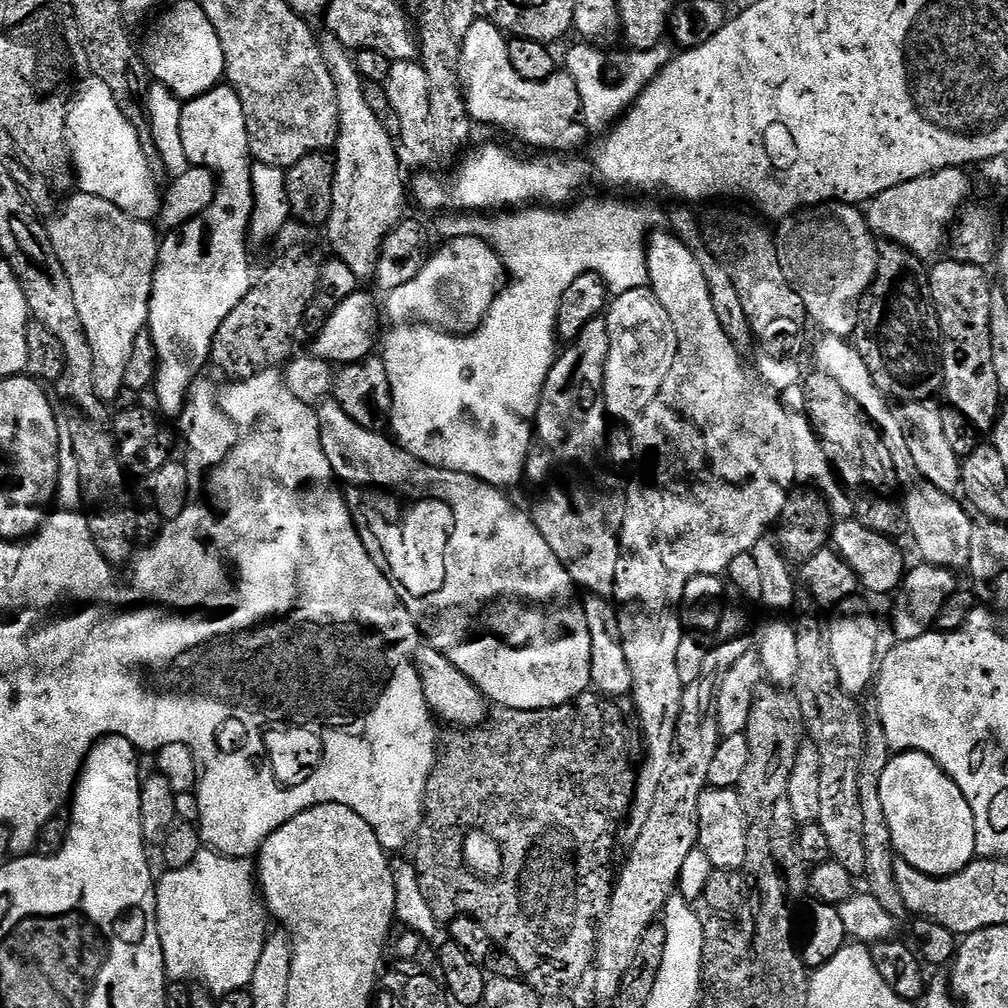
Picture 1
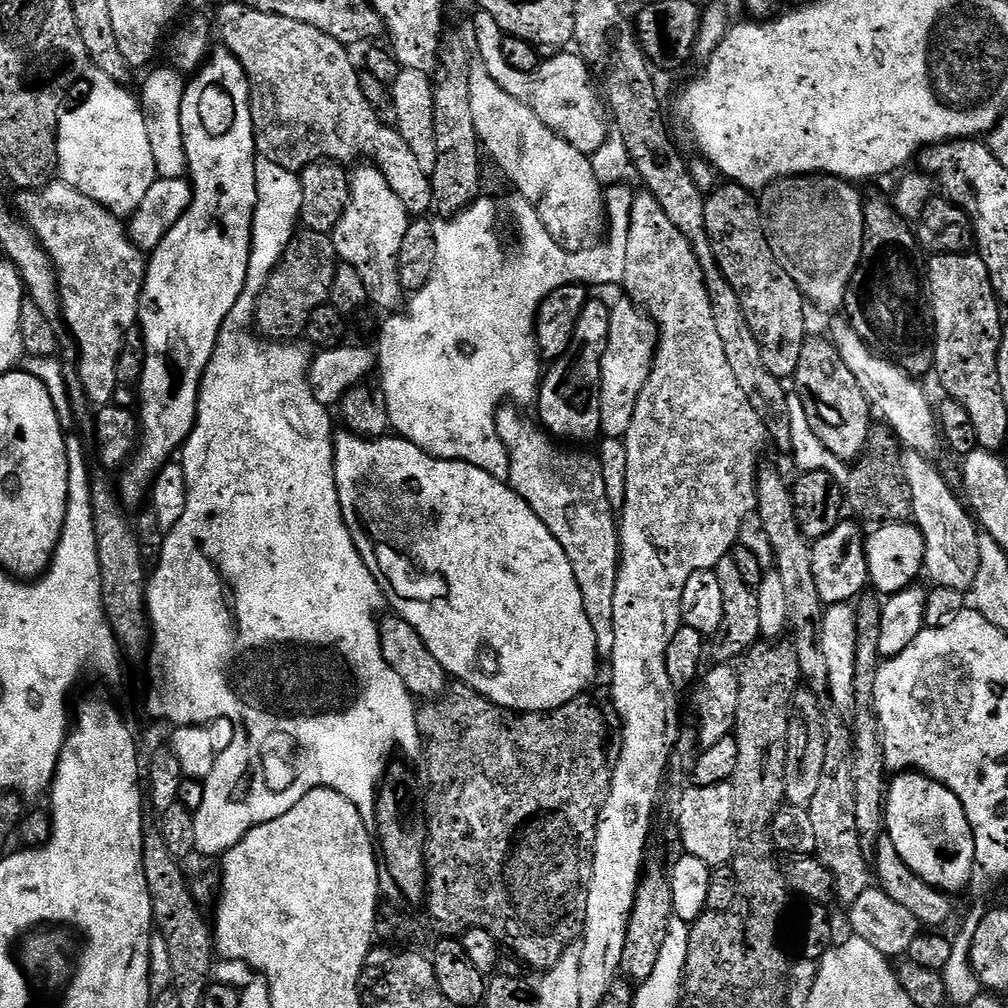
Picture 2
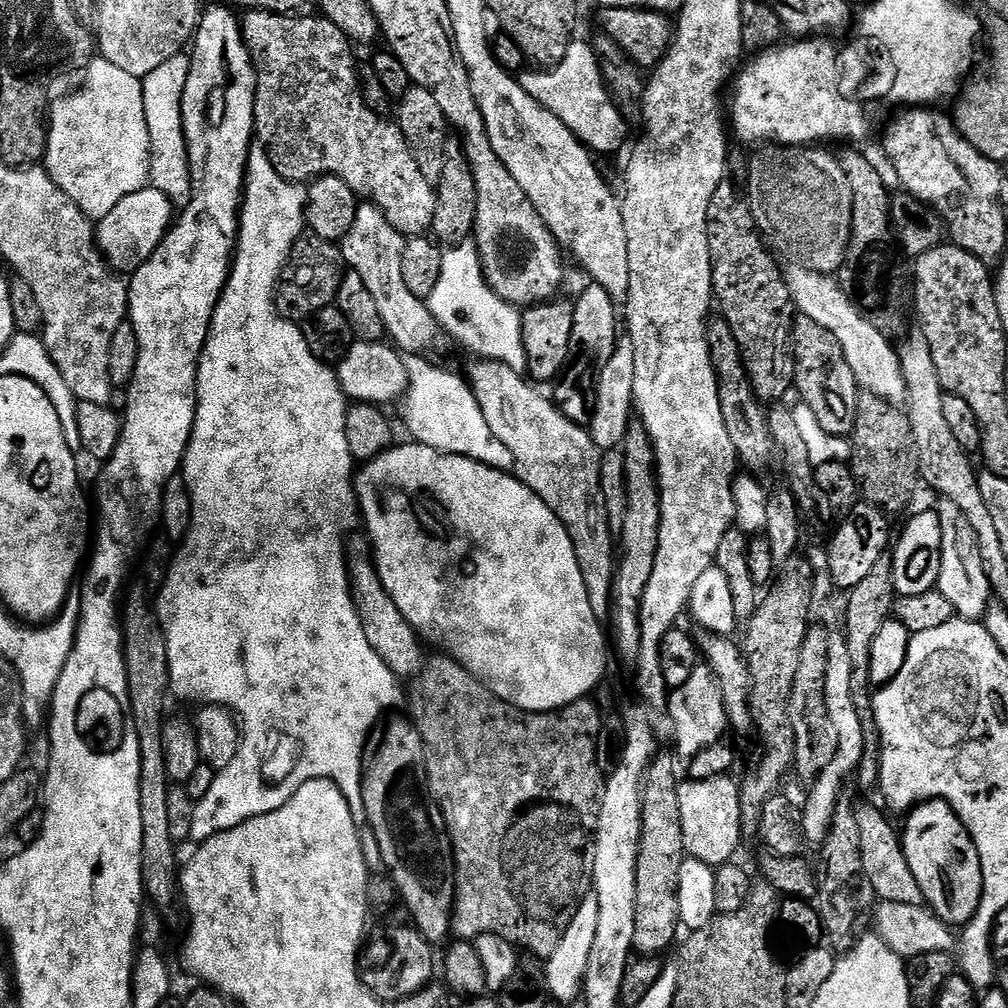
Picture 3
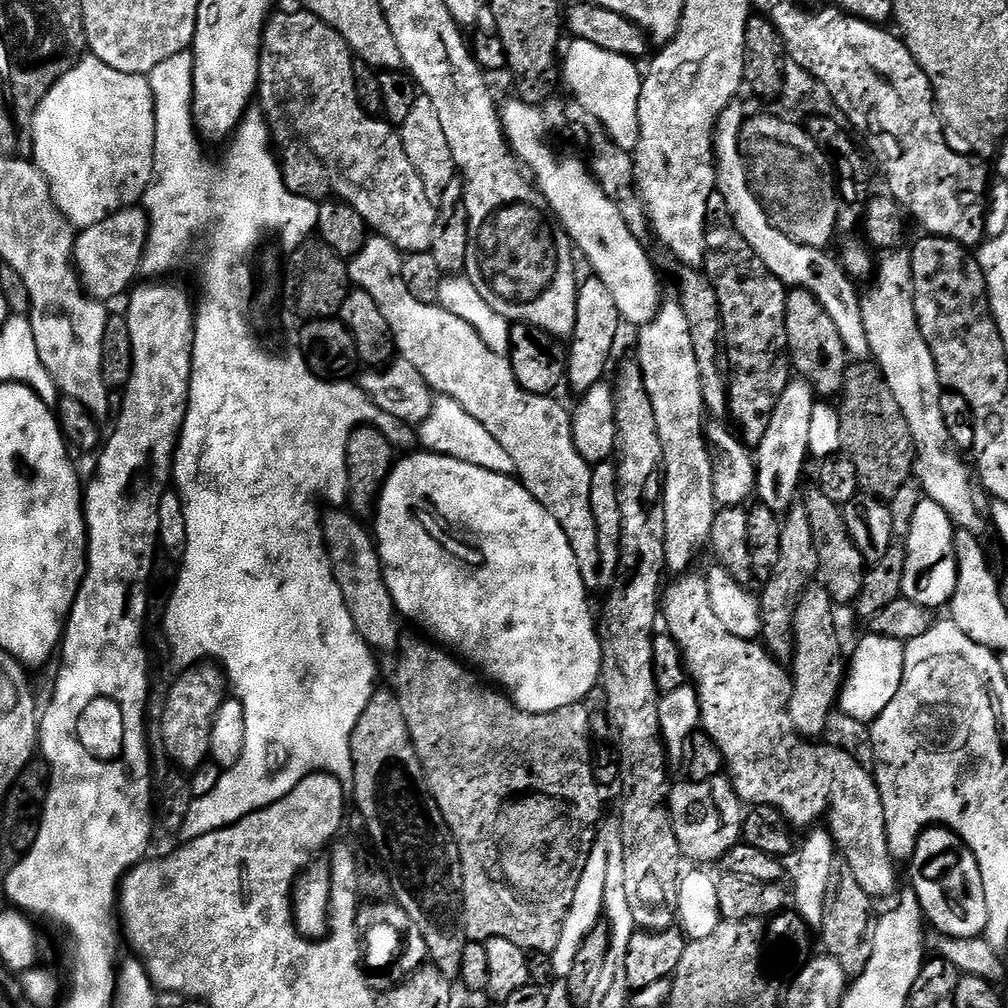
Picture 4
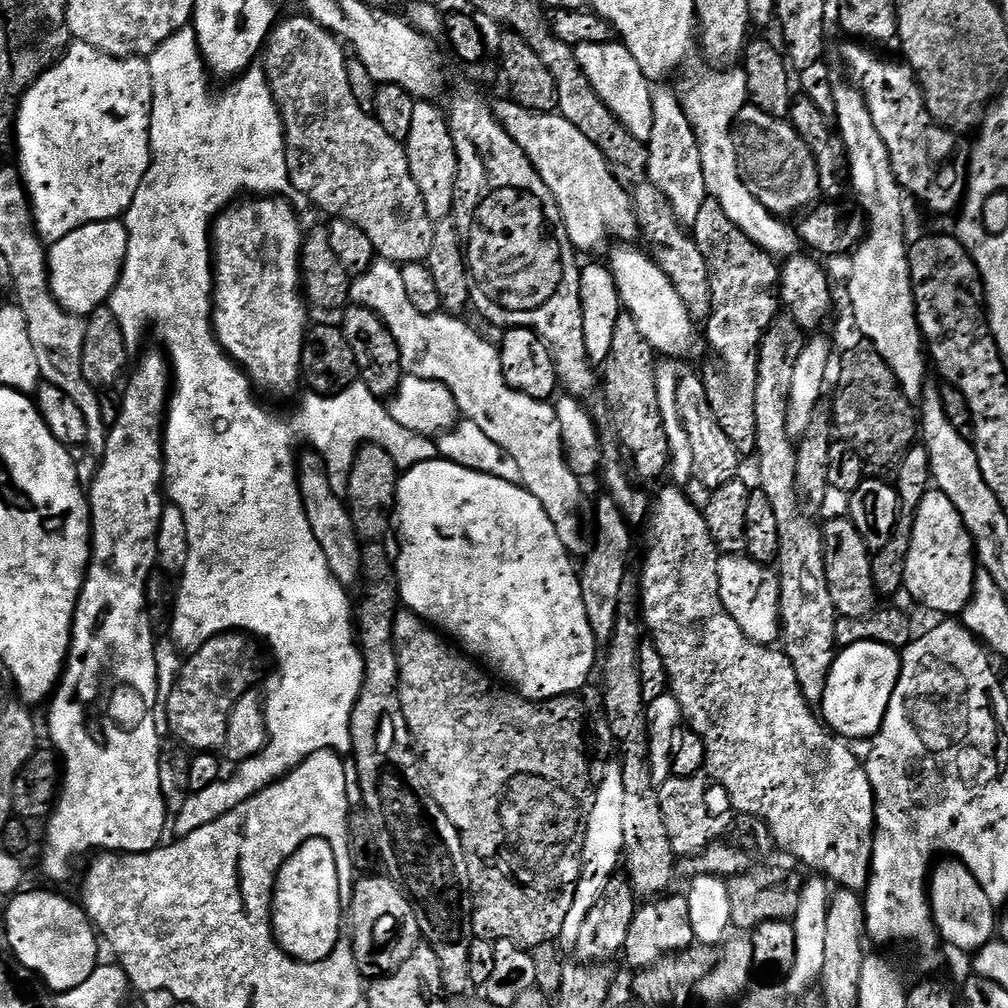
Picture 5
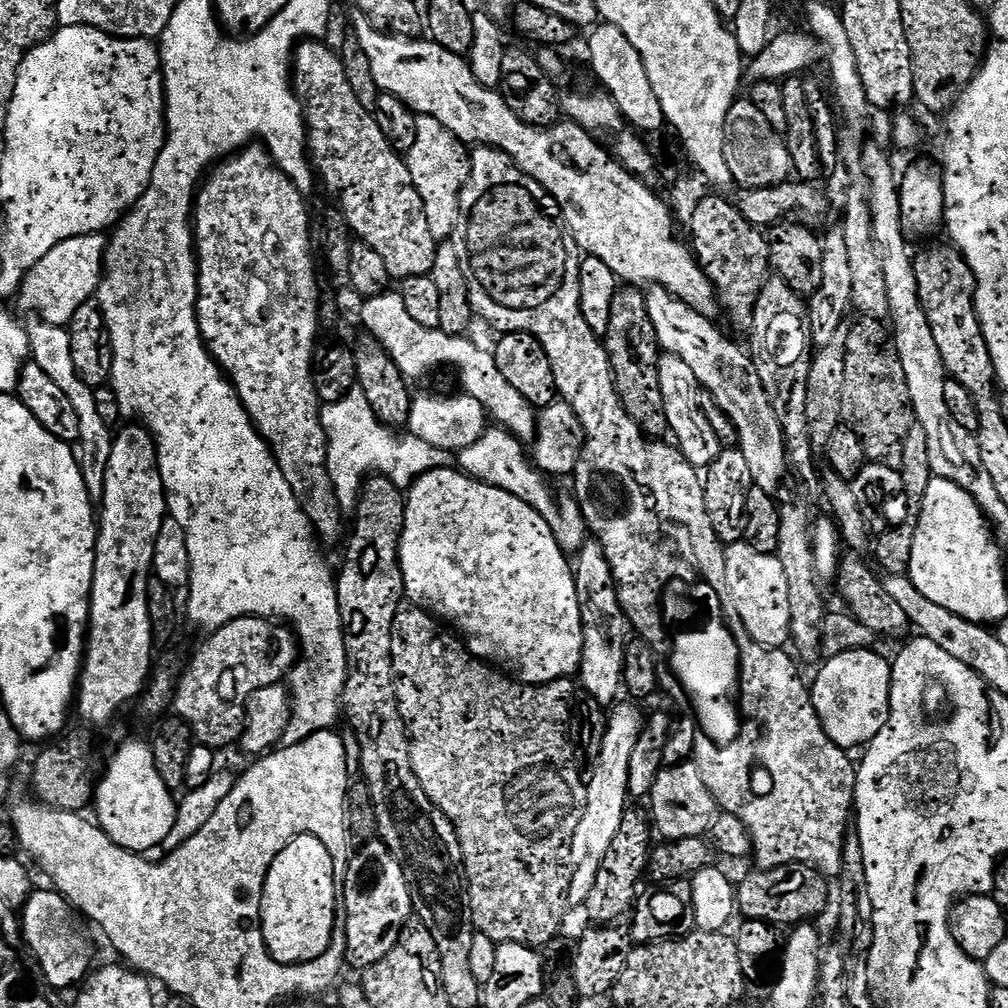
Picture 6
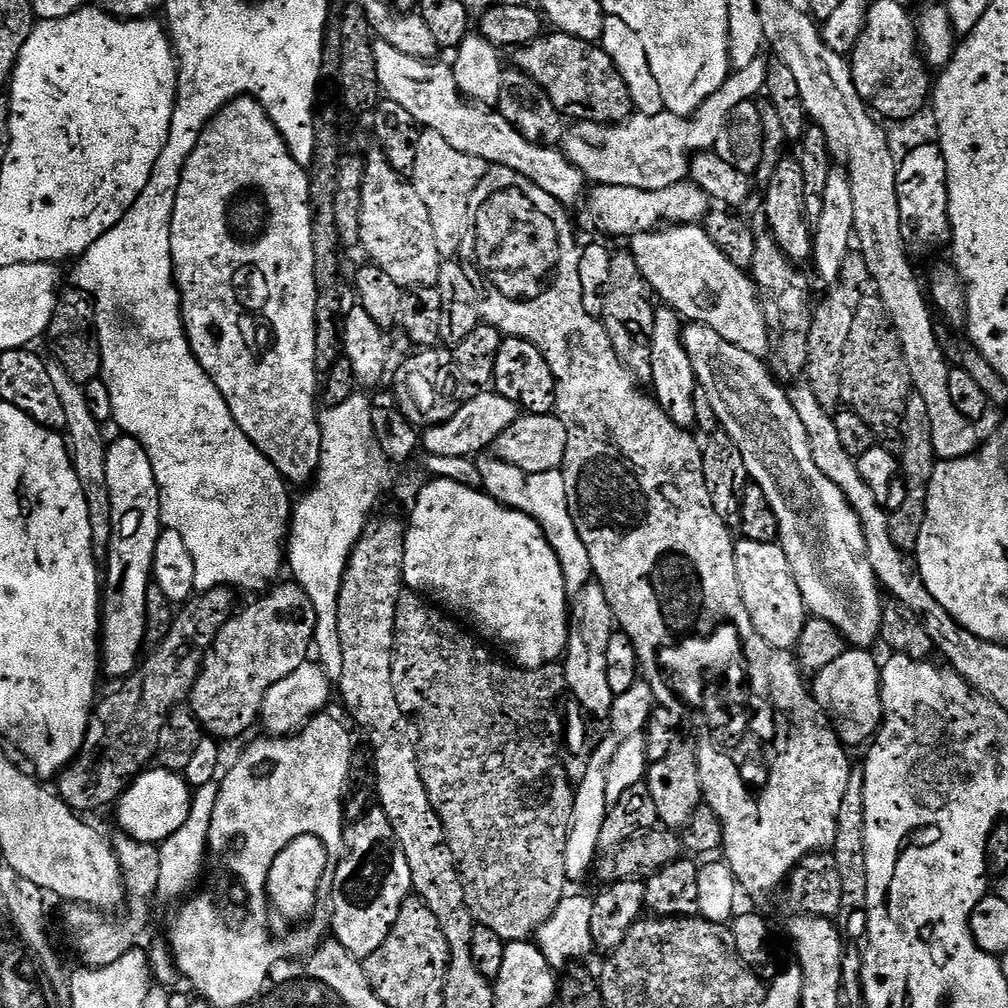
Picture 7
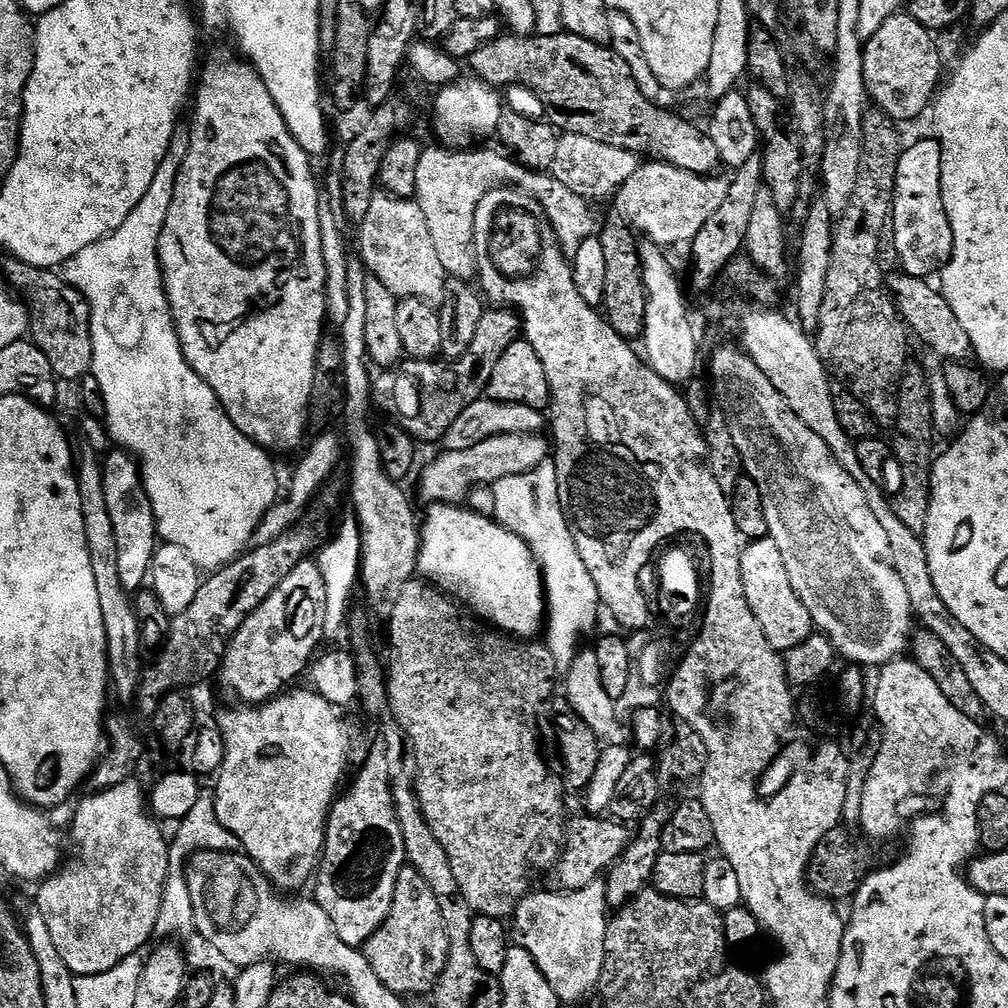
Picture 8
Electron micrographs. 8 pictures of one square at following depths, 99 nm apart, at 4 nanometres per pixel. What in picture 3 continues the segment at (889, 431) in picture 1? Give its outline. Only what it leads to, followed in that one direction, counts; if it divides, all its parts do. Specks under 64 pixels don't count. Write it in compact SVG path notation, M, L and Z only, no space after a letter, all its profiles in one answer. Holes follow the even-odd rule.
M941 499L939 504L940 569L936 588L942 594L946 594L946 599L950 601L950 606L954 606L959 619L979 621L988 605L993 603L994 595L991 583L982 568L982 557L978 554L978 539L973 527L966 522L957 506L945 499Z

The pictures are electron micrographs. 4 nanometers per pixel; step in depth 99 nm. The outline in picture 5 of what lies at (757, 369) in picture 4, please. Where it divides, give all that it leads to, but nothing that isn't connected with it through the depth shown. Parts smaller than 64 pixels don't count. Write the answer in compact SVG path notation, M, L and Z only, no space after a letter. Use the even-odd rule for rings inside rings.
M714 199L702 202L702 210L698 210L698 216L690 225L690 231L695 238L695 244L702 251L702 256L707 258L707 268L710 270L711 284L711 314L709 314L706 327L708 327L708 340L712 348L724 360L725 370L732 374L732 386L736 389L736 396L726 389L720 388L709 391L710 406L714 410L714 418L718 418L718 426L730 442L740 452L741 457L751 457L756 450L758 442L758 422L754 414L754 395L757 393L757 370L760 361L760 344L766 330L777 319L779 303L779 267L777 261L757 246L752 239L734 226L730 218L726 218L726 210L718 206Z

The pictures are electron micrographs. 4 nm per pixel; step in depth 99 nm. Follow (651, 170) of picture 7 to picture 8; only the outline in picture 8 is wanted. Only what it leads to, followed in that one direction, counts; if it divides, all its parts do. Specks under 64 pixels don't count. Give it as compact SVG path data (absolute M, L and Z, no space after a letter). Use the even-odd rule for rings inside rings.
M563 133L550 172L558 182L562 182L562 186L574 190L574 194L584 197L589 202L597 202L596 200L606 199L611 192L612 195L619 193L620 187L639 167L640 158L637 153L608 146L604 142L597 142L578 134Z

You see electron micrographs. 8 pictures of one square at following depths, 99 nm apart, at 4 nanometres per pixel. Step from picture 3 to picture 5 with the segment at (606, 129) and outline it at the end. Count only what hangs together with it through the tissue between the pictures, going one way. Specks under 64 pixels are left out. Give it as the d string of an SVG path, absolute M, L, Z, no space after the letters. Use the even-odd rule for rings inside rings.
M620 42L577 44L575 49L578 62L586 78L590 78L596 93L606 102L615 116L628 127L628 132L634 134L634 138L648 141L654 130L653 85L642 74L638 62L634 62L634 54L630 54L630 50Z

